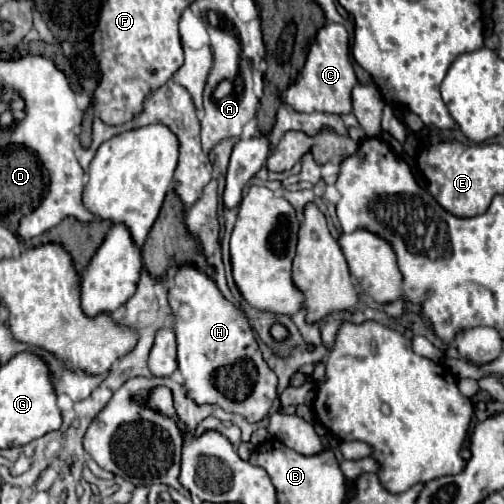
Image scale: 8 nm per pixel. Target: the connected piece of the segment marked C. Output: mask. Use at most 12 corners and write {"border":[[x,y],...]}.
{"border":[[343,24],[323,26],[281,100],[301,112],[351,112],[357,84]]}

